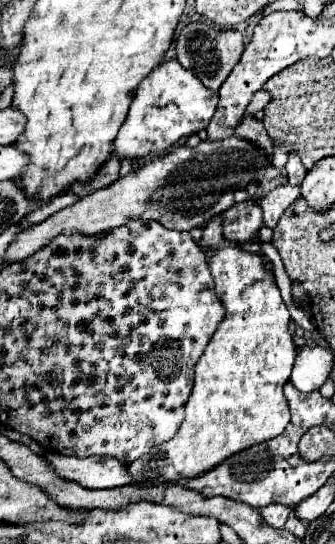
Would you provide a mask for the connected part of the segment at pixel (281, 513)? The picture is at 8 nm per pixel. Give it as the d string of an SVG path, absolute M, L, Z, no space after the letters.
M270 504L260 510L264 522L272 528L282 528L290 516L290 508L284 508L282 504Z

